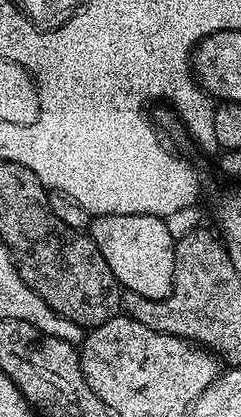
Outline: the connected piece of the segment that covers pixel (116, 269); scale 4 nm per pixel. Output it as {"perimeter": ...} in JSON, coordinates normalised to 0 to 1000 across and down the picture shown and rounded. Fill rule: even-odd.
{"perimeter":[[[419,513],[378,525],[390,585],[527,703],[651,724],[714,695],[730,571],[697,540],[685,525],[631,513]]]}

